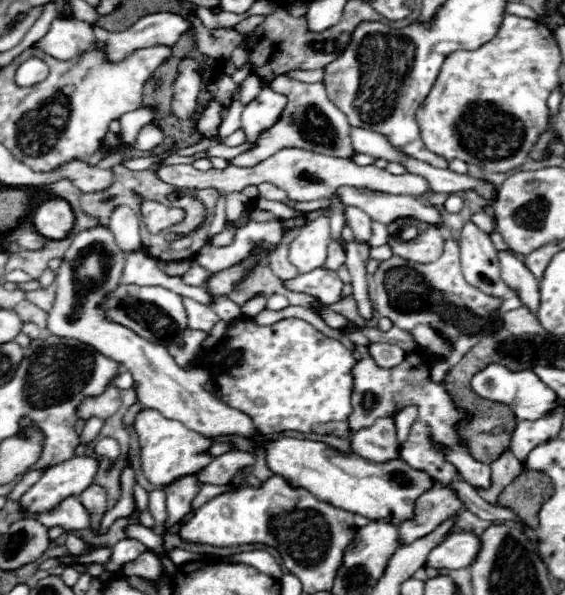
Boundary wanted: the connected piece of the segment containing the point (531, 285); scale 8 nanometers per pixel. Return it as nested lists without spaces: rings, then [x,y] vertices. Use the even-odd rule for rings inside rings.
[[[498,251],[498,259],[500,259],[500,265],[502,265],[504,283],[512,291],[518,293],[518,297],[524,303],[524,307],[528,307],[530,311],[536,311],[540,295],[538,295],[538,281],[534,279],[534,275],[510,251]]]

